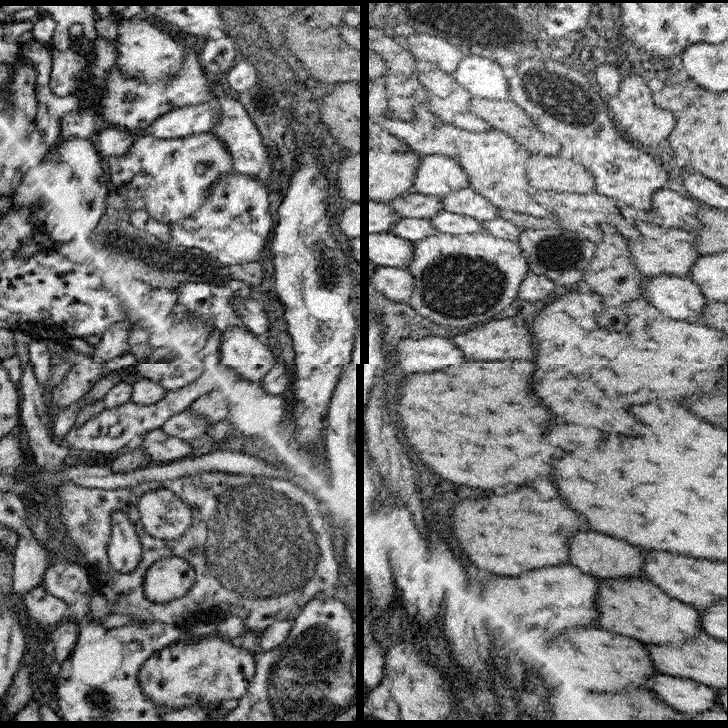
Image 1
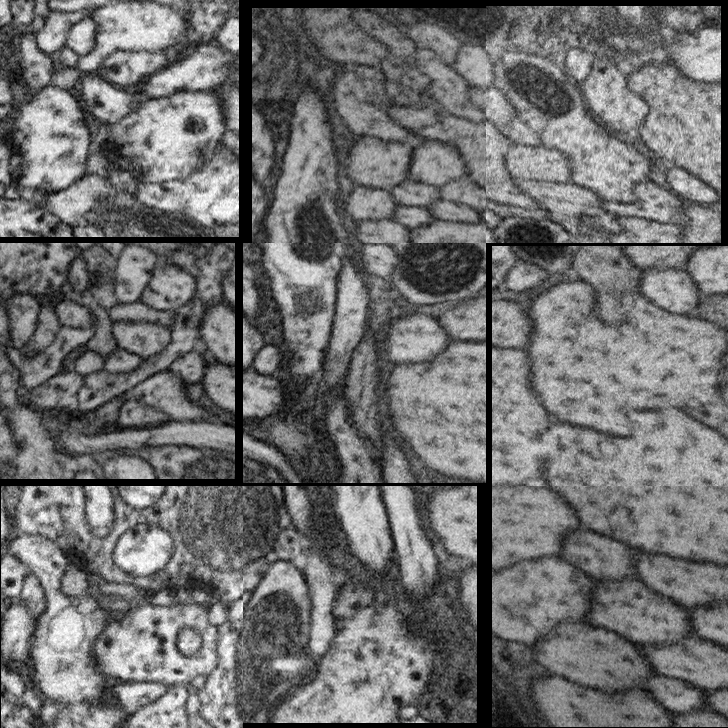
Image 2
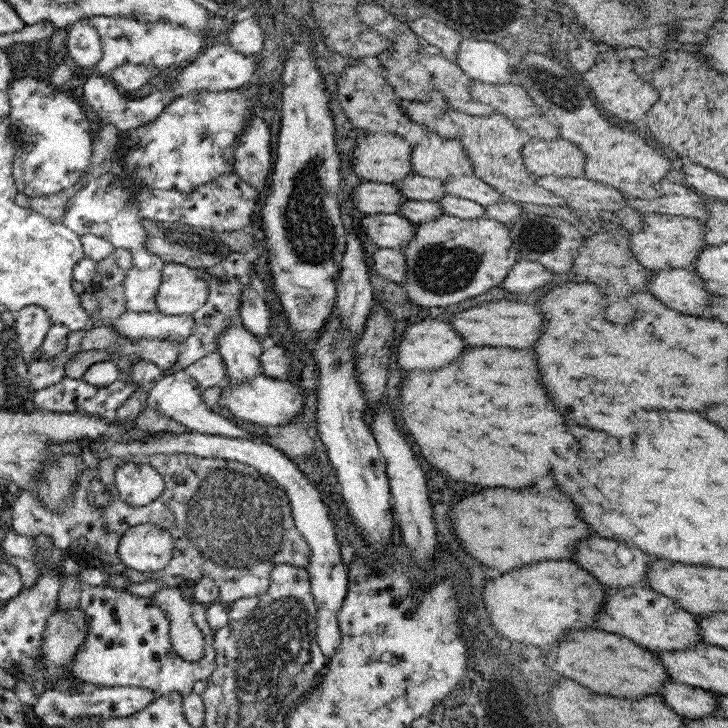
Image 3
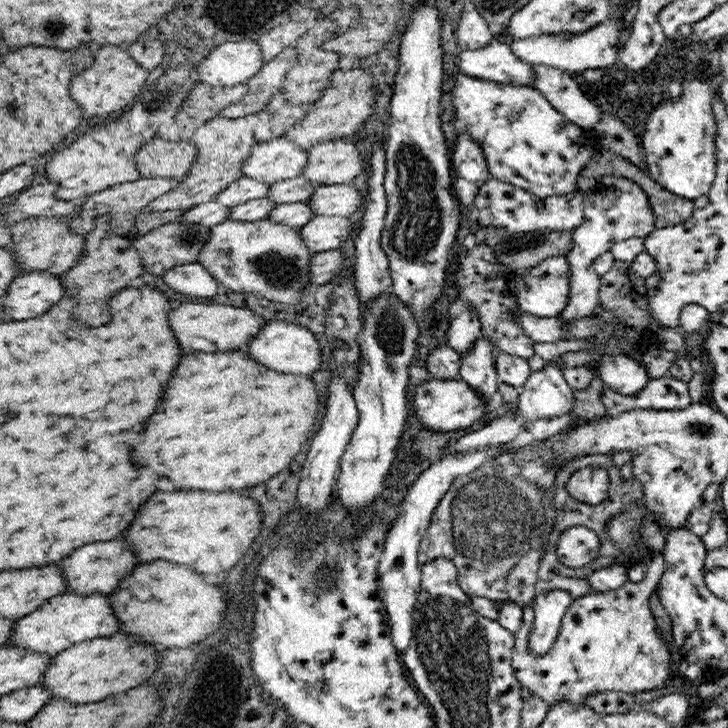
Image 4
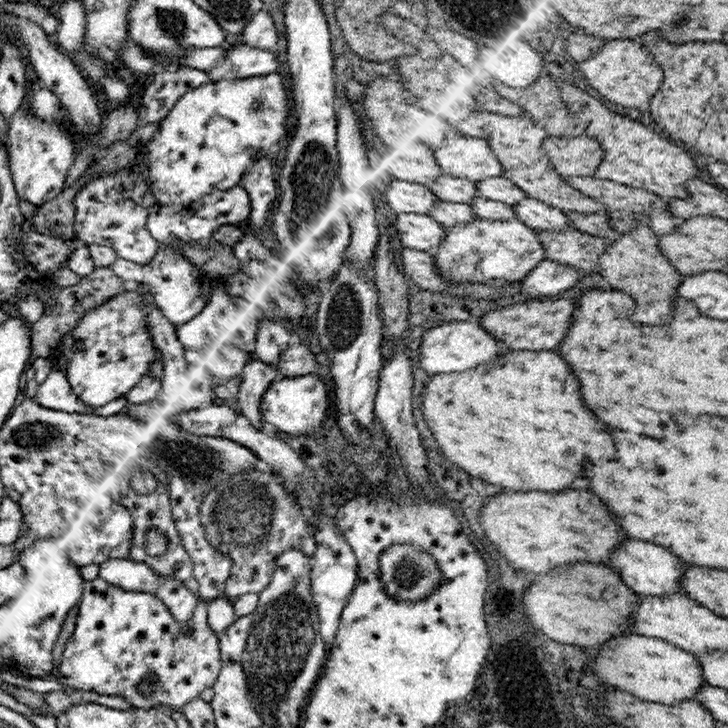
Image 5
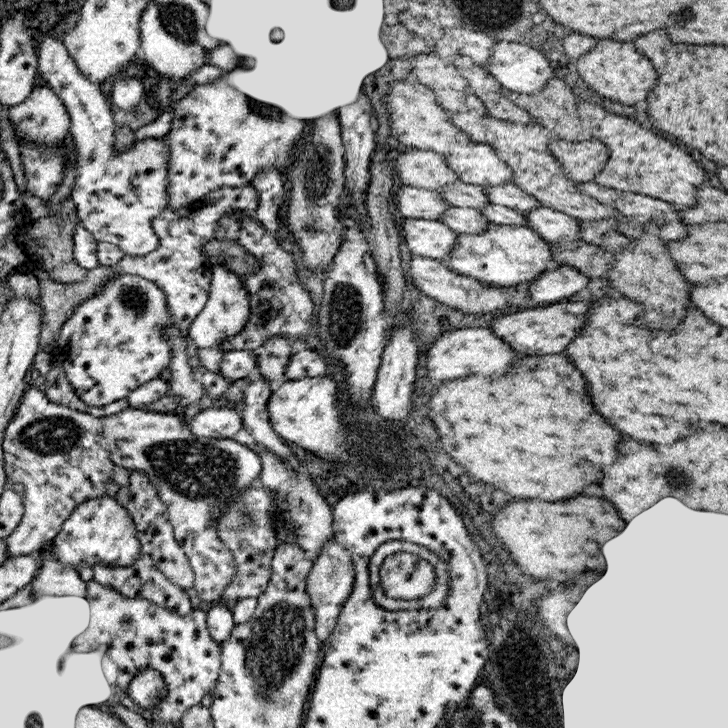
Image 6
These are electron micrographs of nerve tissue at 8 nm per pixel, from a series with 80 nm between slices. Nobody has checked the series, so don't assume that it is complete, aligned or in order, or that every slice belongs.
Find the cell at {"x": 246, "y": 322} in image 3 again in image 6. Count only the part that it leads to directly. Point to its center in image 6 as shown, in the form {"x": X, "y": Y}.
{"x": 273, "y": 358}

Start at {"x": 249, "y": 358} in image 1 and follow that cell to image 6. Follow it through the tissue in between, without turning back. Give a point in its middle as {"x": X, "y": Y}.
{"x": 255, "y": 418}

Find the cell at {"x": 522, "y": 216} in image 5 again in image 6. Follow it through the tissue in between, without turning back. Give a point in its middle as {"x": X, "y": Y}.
{"x": 556, "y": 227}

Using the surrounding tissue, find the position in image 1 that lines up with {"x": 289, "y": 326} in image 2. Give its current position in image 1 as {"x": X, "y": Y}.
{"x": 308, "y": 357}

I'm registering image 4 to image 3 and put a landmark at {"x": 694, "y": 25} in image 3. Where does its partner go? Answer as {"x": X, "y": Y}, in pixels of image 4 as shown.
{"x": 33, "y": 25}

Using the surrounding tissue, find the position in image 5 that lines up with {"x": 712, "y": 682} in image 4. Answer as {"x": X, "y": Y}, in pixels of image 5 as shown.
{"x": 18, "y": 678}

